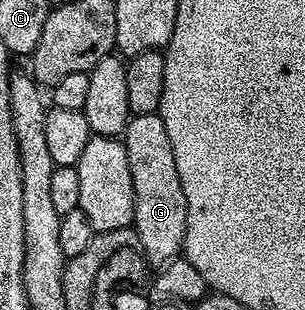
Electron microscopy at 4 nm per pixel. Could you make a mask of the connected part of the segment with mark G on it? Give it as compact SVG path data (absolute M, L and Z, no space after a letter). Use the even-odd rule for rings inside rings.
M155 113L133 116L126 126L124 142L134 190L132 229L140 237L147 264L157 269L170 259L179 258L186 242L186 202L184 189L180 189L180 173L176 173L176 157L172 157L172 141L168 141L164 121Z

